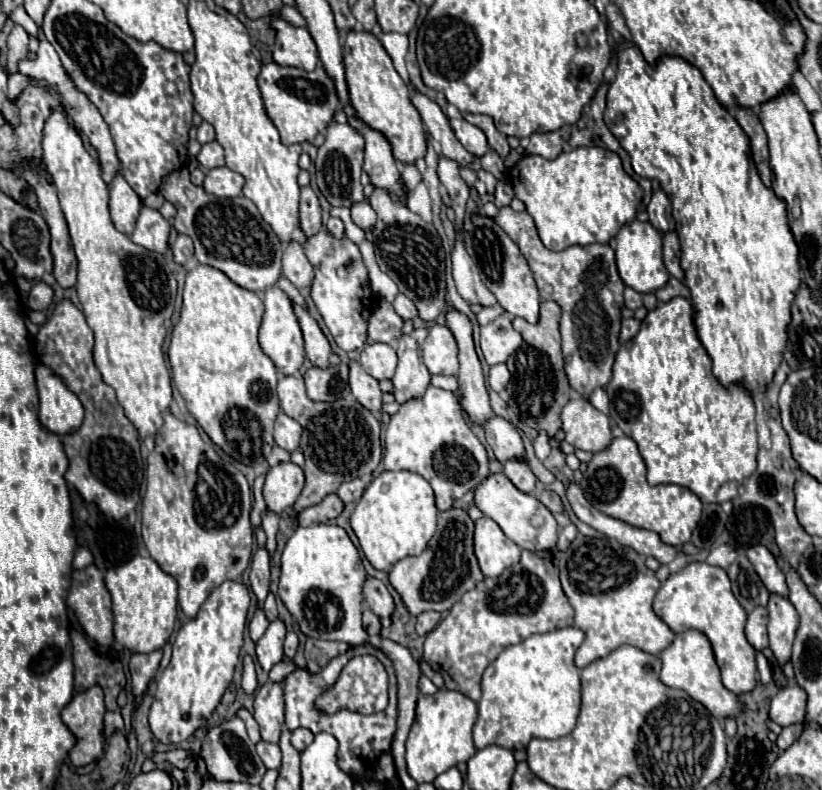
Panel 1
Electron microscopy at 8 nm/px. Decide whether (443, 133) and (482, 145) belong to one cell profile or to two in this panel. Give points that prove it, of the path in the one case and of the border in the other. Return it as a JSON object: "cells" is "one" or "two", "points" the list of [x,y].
{"cells":"two","points":[[449,119],[452,131],[456,134],[458,141],[475,158]]}

